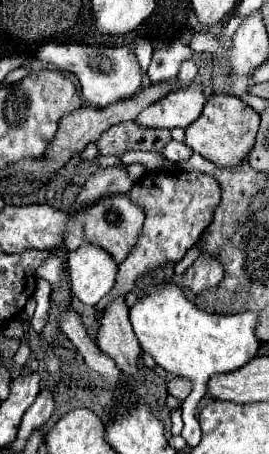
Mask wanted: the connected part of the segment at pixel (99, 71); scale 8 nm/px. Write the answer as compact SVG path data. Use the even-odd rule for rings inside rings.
M46 43L36 51L36 57L60 67L62 71L70 71L78 77L82 85L82 97L88 105L96 109L104 109L108 105L120 103L124 99L134 97L142 87L140 63L136 59L136 43L124 47L96 47L96 45L56 45Z

